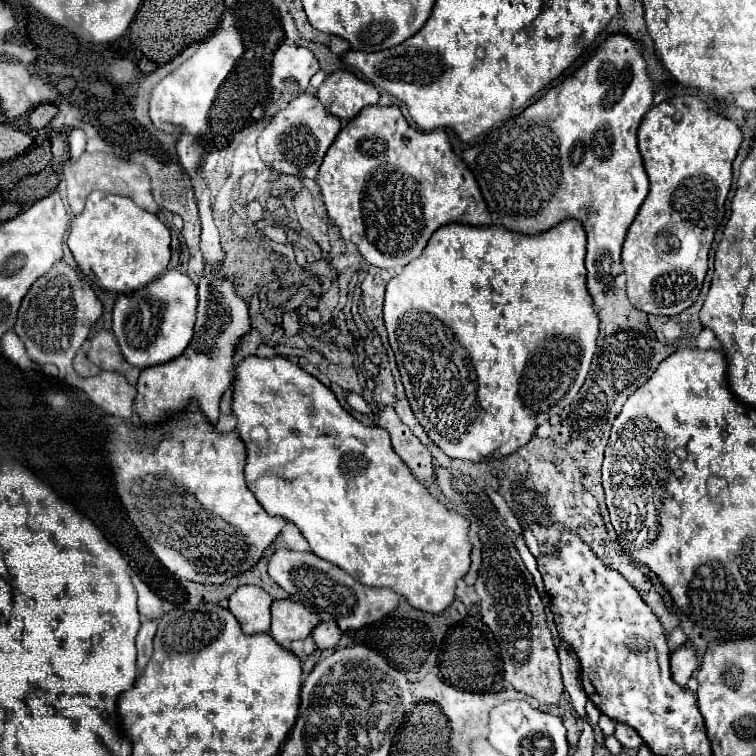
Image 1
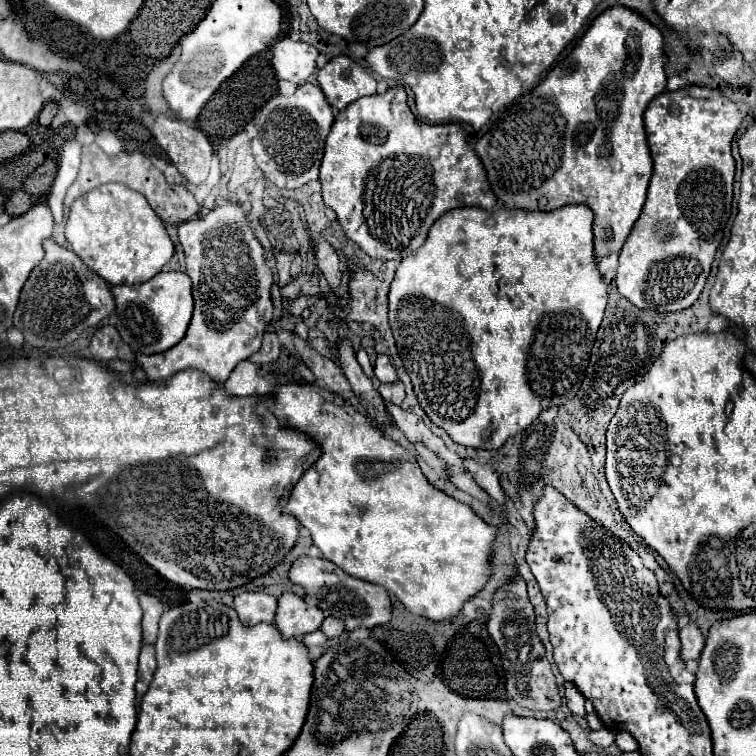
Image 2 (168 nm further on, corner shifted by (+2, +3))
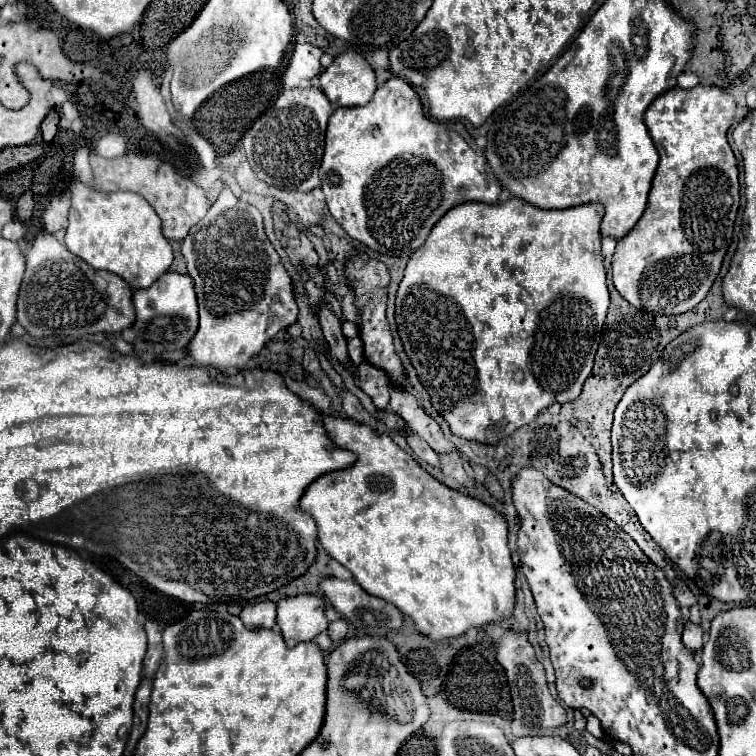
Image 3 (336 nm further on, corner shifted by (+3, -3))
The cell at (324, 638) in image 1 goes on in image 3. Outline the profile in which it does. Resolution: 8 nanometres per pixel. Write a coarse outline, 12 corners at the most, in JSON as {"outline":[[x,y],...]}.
{"outline":[[343,619],[331,621],[327,629],[333,643],[341,643],[347,635]]}

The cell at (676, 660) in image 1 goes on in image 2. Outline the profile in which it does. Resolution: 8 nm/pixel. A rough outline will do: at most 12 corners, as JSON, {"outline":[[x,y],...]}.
{"outline":[[696,623],[680,629],[682,659],[698,659],[704,635]]}

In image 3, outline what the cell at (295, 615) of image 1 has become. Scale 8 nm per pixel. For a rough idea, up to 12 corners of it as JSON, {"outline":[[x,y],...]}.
{"outline":[[315,595],[277,603],[277,625],[287,647],[313,641],[327,629]]}

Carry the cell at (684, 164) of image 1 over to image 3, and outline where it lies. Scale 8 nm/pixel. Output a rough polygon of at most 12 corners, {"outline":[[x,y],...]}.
{"outline":[[671,89],[613,285],[679,315],[709,293],[739,209],[735,99]]}

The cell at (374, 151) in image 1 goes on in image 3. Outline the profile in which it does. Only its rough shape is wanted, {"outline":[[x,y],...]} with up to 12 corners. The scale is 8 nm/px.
{"outline":[[391,77],[329,117],[319,169],[351,239],[409,257],[499,183]]}

